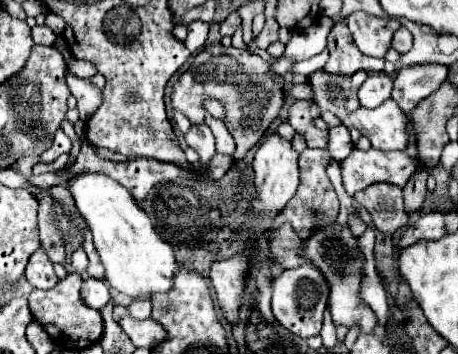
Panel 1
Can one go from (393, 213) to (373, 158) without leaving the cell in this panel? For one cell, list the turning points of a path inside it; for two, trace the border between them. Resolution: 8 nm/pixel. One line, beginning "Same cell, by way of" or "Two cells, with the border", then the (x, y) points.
Two cells, with the border (354, 196), (358, 191), (362, 191), (362, 189), (365, 189), (366, 187), (373, 185), (374, 183), (386, 182), (398, 185), (398, 187), (403, 188)

